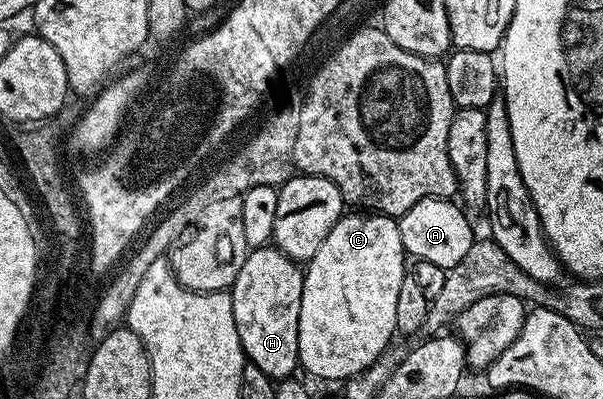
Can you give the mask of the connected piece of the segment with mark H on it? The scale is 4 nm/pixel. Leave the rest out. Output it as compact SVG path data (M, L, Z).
M266 245L254 247L246 254L243 269L239 269L239 277L235 277L231 288L233 327L239 329L244 358L259 365L259 369L275 381L290 378L296 372L293 370L299 367L299 309L302 307L304 280L305 272L298 260L287 257L276 246Z

